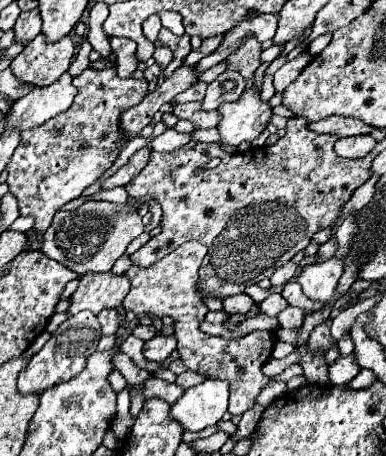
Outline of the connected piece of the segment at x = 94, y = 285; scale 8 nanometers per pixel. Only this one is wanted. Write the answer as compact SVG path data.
M87 273L81 277L77 291L69 297L71 305L67 315L75 315L79 311L91 311L93 315L99 315L103 309L119 307L129 287L131 285L123 275Z

